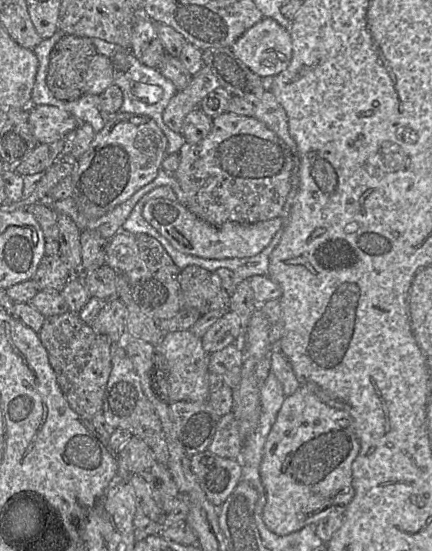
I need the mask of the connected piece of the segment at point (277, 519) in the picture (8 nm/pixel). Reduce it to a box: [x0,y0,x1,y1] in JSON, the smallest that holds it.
[260,389,360,535]

